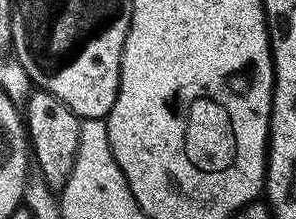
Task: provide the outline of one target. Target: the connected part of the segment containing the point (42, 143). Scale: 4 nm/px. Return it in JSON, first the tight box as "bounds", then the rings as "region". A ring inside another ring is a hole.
{"bounds":[24,88,83,191],"region":[[[35,88],[24,106],[26,131],[30,139],[30,152],[33,164],[38,165],[40,173],[53,191],[61,191],[72,176],[72,167],[76,167],[76,151],[80,147],[80,127],[83,118],[77,117],[72,110],[56,95]]]}

